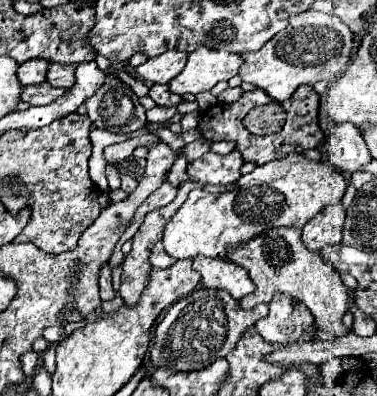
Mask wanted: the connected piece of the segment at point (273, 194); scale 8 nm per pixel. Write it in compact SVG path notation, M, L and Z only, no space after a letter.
M294 152L240 176L234 190L222 194L210 194L204 188L192 190L188 200L166 224L162 244L176 260L194 256L228 260L230 250L240 248L246 240L252 240L270 228L292 226L302 230L310 218L322 212L322 208L338 204L346 186L344 174L336 172L330 162L312 162Z

